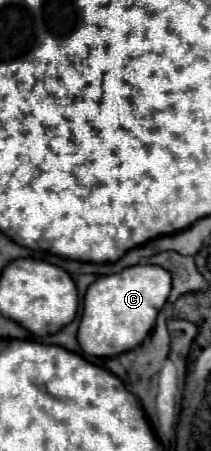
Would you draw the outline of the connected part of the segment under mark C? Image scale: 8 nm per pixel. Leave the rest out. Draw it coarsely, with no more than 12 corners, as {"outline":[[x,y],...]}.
{"outline":[[132,265],[84,297],[82,351],[116,357],[152,331],[170,273]]}

